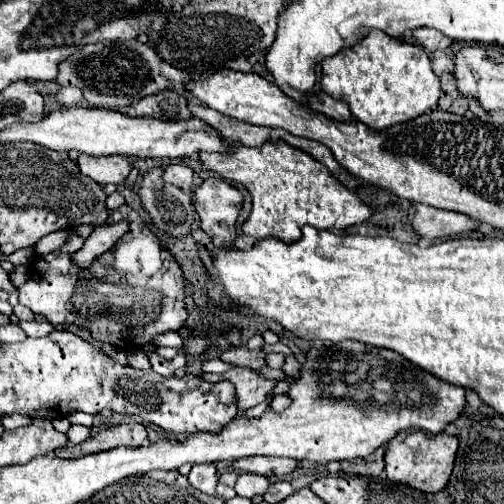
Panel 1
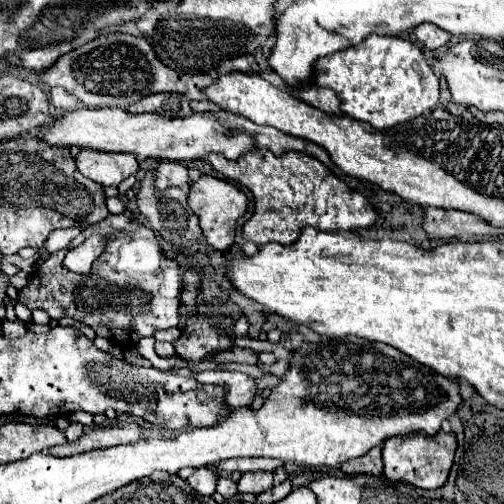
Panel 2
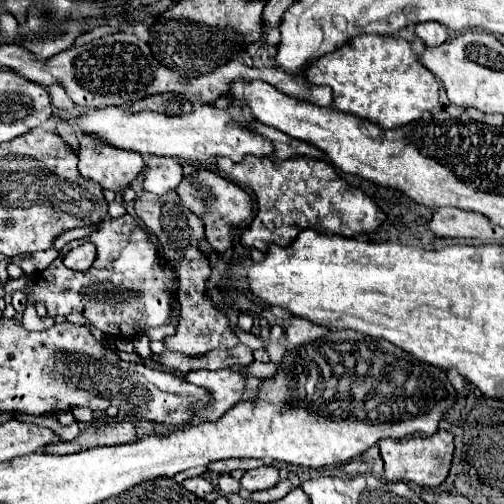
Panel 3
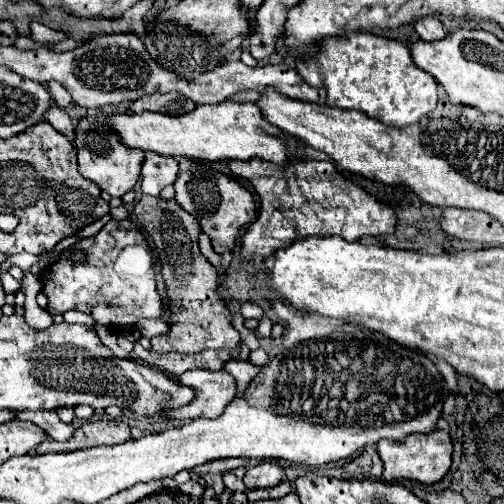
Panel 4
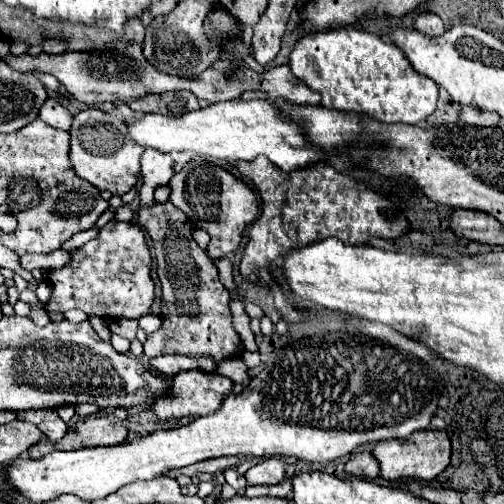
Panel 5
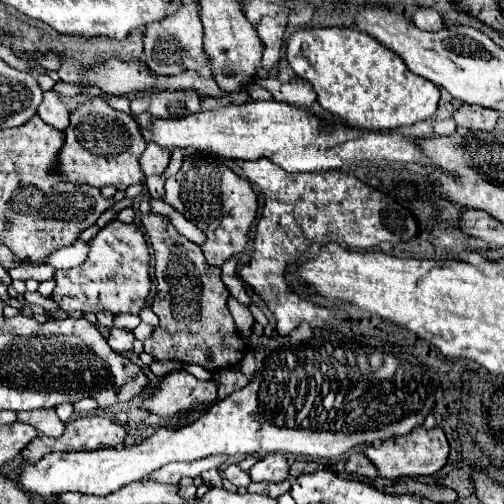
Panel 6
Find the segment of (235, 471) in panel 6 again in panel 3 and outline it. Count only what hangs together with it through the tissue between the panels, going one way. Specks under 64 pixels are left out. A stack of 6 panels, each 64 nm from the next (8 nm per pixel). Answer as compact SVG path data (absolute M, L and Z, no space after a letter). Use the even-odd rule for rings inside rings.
M222 474L220 480L218 480L218 488L222 490L224 496L228 494L236 494L240 490L240 482L236 478L232 478L230 474Z

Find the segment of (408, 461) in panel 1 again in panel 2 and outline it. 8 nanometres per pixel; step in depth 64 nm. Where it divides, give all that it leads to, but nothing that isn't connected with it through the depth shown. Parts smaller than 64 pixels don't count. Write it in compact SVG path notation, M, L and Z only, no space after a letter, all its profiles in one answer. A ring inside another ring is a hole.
M438 432L434 436L412 434L412 436L394 436L384 442L382 458L384 458L384 476L392 482L408 482L412 486L424 490L438 490L444 486L448 472L452 468L456 452L456 436Z

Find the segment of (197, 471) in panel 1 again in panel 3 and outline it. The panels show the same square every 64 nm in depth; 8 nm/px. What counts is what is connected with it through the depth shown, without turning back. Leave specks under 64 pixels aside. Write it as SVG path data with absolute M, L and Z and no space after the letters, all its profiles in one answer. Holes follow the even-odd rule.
M194 476L194 478L188 478L186 480L186 488L190 492L194 492L196 496L204 498L206 494L210 494L214 490L214 484L210 480L206 480L204 476Z

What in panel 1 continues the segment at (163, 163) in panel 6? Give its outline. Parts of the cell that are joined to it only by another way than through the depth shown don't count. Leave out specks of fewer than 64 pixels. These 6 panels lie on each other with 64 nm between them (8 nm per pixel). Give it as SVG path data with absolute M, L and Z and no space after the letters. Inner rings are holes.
M172 164L172 166L166 166L164 170L164 180L178 186L180 190L184 190L188 196L194 196L196 192L196 184L194 184L194 172L192 168L188 166L182 166L182 164Z

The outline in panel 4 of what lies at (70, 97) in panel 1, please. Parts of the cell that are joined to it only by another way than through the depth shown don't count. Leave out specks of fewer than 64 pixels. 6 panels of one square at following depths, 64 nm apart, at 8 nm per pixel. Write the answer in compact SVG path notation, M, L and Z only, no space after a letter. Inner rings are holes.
M50 82L50 84L48 84L48 92L52 94L52 100L54 100L54 104L56 104L58 108L70 108L70 106L72 106L70 94L68 94L60 84Z

